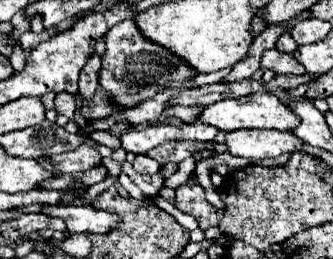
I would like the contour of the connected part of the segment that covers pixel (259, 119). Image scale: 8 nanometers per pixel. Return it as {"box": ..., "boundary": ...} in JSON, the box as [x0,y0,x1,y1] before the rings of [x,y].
{"box":[199,91,299,131],"boundary":[[[267,91],[251,93],[251,95],[245,95],[245,97],[239,97],[239,99],[223,99],[219,103],[213,103],[213,105],[205,107],[205,111],[199,115],[199,121],[207,123],[207,125],[213,125],[219,131],[235,131],[235,129],[243,129],[243,127],[293,131],[297,127],[297,123],[299,123],[297,115],[289,107],[285,107],[277,99],[277,95],[267,93]]]}

